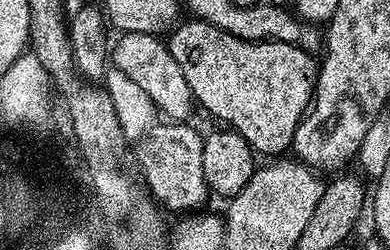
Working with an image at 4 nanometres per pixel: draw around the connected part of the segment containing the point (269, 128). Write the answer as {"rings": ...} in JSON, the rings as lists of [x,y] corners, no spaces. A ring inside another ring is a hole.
{"rings":[[[189,20],[185,25],[177,24],[171,30],[172,38],[167,38],[166,44],[170,55],[174,55],[174,59],[182,67],[182,75],[186,75],[186,83],[199,108],[201,105],[206,112],[225,121],[223,124],[240,133],[257,154],[287,154],[292,148],[294,133],[298,131],[300,122],[304,120],[314,101],[318,65],[315,60],[312,62],[313,54],[290,42],[247,41],[220,30],[210,22]]]}

